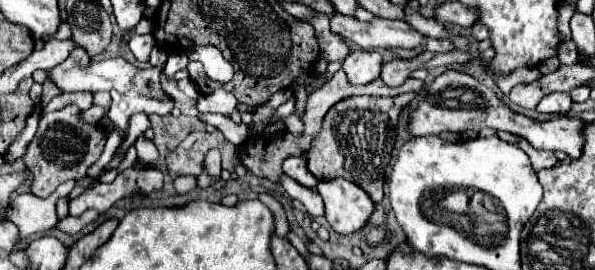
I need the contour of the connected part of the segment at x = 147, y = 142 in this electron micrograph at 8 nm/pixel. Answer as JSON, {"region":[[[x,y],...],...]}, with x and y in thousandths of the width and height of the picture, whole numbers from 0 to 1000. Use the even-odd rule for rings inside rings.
{"region":[[[242,500],[230,511],[227,526],[230,581],[247,607],[255,607],[267,585],[267,563],[252,515],[247,515]]]}

